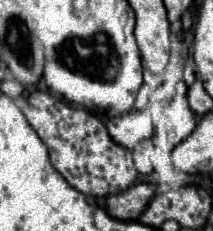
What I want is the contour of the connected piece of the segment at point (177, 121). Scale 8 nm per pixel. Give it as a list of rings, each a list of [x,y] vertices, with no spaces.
[[[179,82],[173,102],[165,108],[165,114],[161,114],[155,120],[153,142],[161,150],[173,150],[179,142],[189,138],[197,126],[195,114],[189,110],[185,92],[187,92],[187,86]]]

